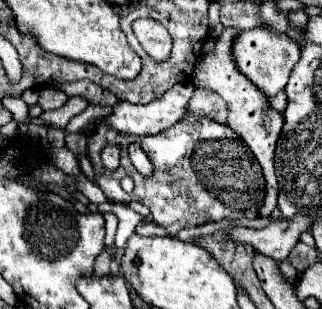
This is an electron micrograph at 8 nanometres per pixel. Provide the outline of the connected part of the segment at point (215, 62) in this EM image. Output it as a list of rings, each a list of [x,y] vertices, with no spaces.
[[[227,28],[223,30],[223,34],[217,40],[217,48],[213,52],[213,56],[205,56],[197,62],[193,76],[197,76],[197,88],[209,88],[213,92],[217,92],[229,106],[229,128],[243,138],[243,142],[251,148],[251,152],[255,154],[255,158],[259,160],[261,168],[263,168],[263,176],[267,182],[267,196],[265,196],[265,204],[261,208],[261,216],[269,216],[275,206],[277,206],[277,178],[275,178],[275,166],[273,166],[273,150],[277,144],[277,138],[281,134],[281,124],[283,124],[283,116],[279,112],[269,110],[269,100],[265,100],[265,96],[261,96],[261,92],[249,82],[245,80],[245,76],[241,76],[241,72],[237,70],[231,54],[231,42],[237,36],[237,30]]]

